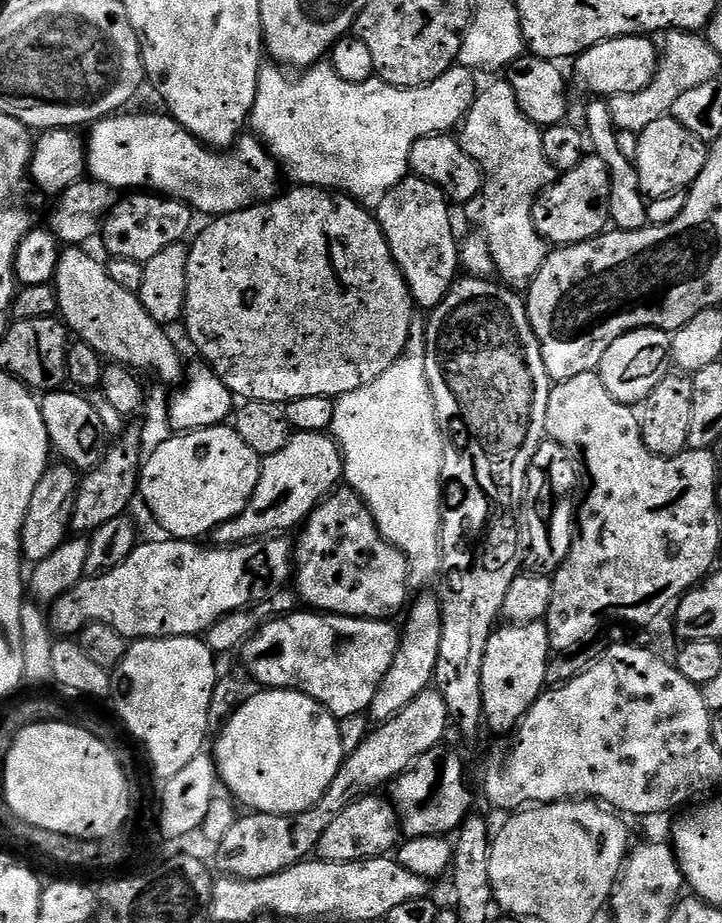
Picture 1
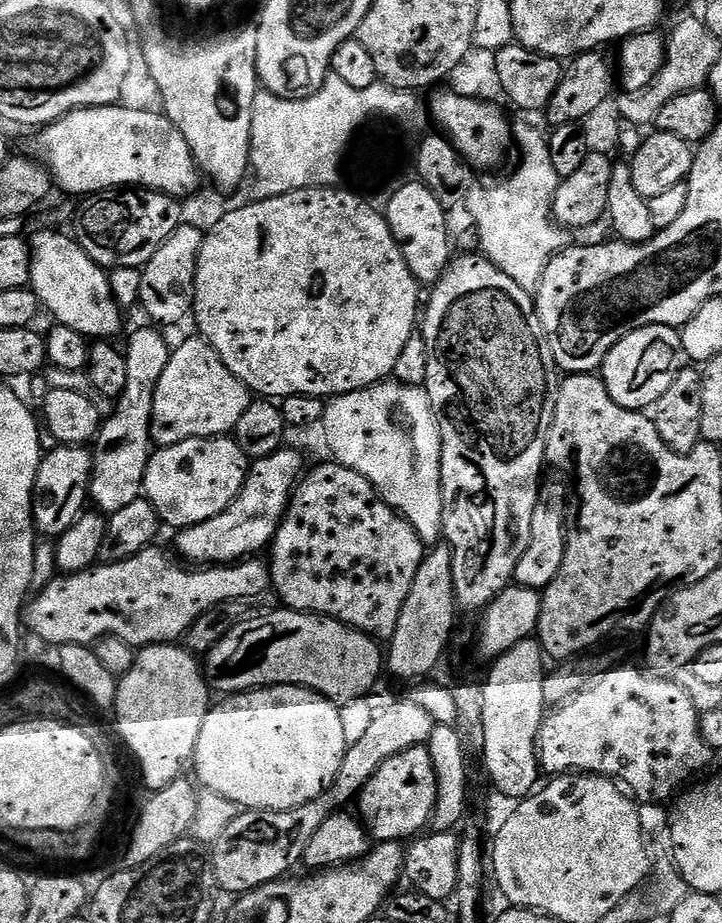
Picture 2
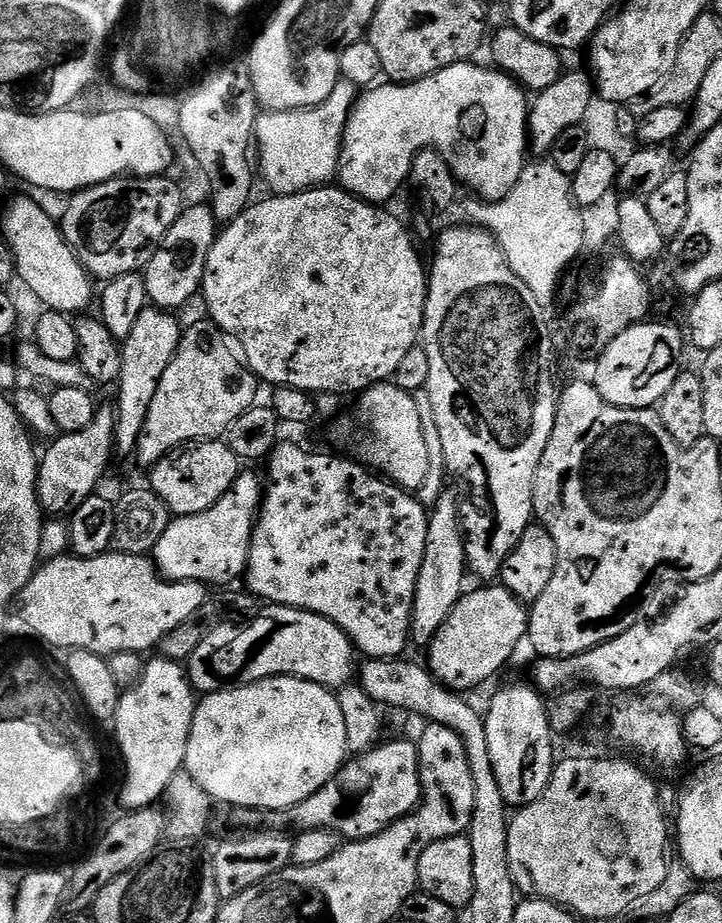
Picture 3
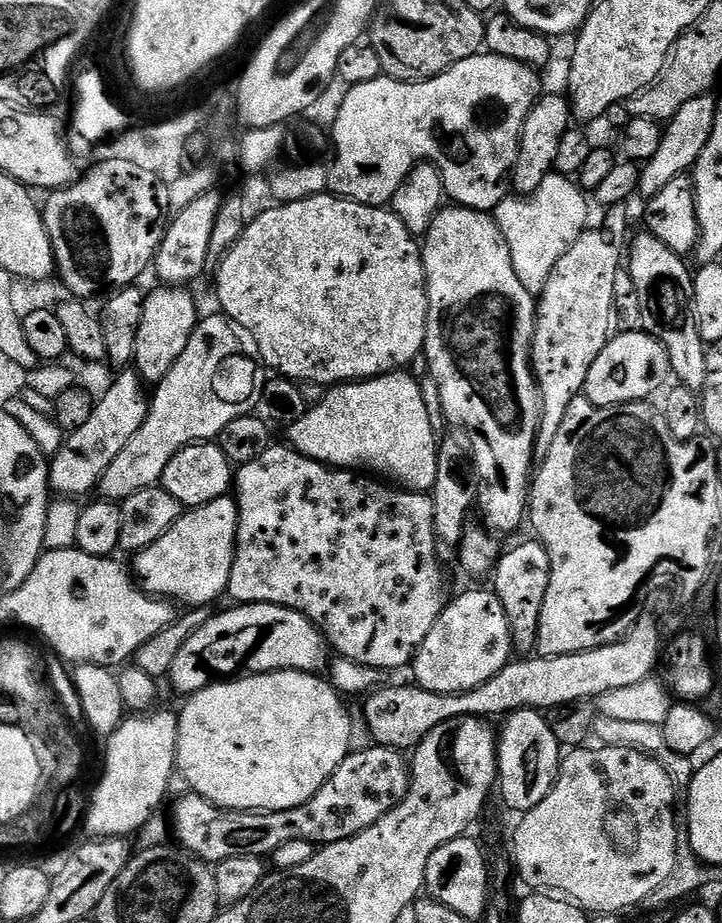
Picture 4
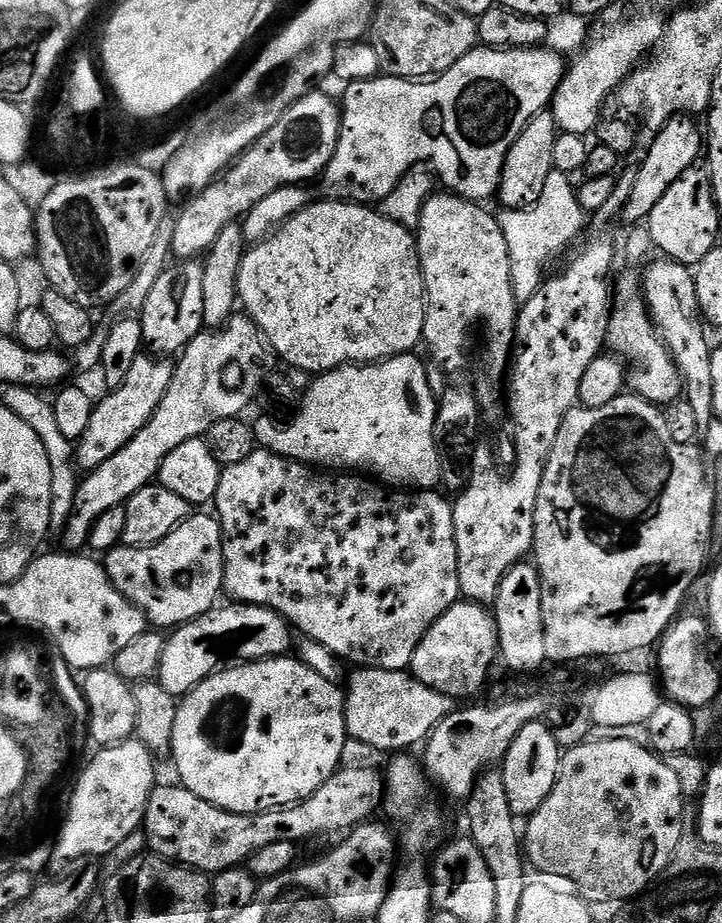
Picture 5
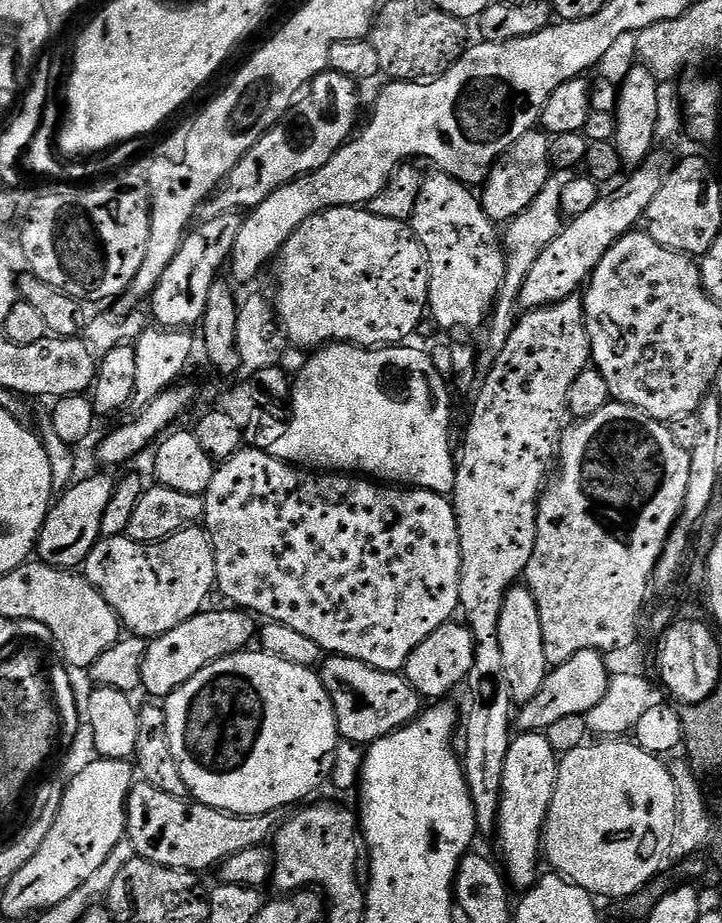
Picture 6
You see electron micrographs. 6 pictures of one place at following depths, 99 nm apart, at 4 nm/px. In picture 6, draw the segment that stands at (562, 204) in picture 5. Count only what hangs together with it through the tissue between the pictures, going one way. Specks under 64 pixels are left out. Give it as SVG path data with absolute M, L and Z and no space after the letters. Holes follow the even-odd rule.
M559 175L549 176L546 186L542 186L542 194L538 194L538 198L534 198L534 202L530 202L530 206L522 214L507 221L505 228L508 229L503 229L502 243L506 253L504 285L500 287L500 296L492 309L490 327L487 329L488 337L485 338L484 345L479 345L476 354L477 373L487 374L502 354L506 338L510 338L510 334L515 330L516 321L522 312L518 301L526 276L530 274L530 266L534 266L538 254L542 254L542 250L546 250L546 246L550 246L550 242L554 242L554 238L558 238L558 234L564 229L566 217L560 211L563 189L564 180Z

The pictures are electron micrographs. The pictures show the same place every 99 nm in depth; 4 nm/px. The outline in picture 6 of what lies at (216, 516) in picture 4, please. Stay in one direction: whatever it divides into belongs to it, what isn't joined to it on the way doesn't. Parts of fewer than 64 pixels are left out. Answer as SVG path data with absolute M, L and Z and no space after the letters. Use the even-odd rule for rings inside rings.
M193 526L183 532L175 532L163 542L142 544L139 540L130 540L127 535L106 536L100 539L84 559L82 574L96 587L98 594L114 610L121 625L131 635L155 638L174 630L182 622L199 616L208 595L216 588L216 563L212 539L203 527Z

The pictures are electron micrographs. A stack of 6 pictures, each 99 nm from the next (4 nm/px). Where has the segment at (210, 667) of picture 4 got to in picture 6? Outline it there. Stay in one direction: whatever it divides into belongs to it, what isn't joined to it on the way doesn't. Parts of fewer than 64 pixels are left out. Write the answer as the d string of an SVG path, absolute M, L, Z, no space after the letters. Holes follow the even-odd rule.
M243 610L208 611L201 611L199 616L174 626L174 630L148 640L146 658L142 662L140 688L143 691L148 691L152 696L166 698L174 694L178 686L190 682L190 678L194 678L194 674L198 674L198 670L202 670L207 664L213 664L215 660L221 660L232 652L245 651L251 645L248 643L257 639L257 621L249 613Z

